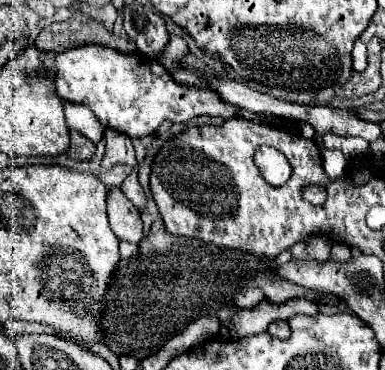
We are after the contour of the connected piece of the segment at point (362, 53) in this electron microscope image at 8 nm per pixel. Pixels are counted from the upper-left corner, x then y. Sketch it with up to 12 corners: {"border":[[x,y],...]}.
{"border":[[356,42],[352,56],[354,70],[366,68],[366,44]]}

